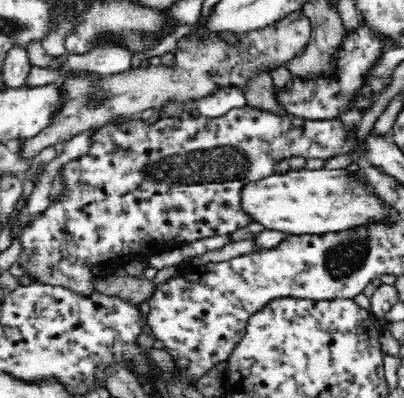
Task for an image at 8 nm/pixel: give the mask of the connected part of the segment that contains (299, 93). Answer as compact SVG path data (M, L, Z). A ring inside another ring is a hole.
M362 23L357 31L351 31L345 35L343 47L337 56L338 77L315 82L305 82L296 77L295 82L289 85L287 91L277 89L277 98L285 104L287 113L294 116L307 118L308 120L329 120L333 119L334 115L343 108L346 108L349 98L357 91L357 88L363 84L363 79L369 71L369 67L378 58L378 55L388 47L387 43L380 41L374 33L371 33Z

